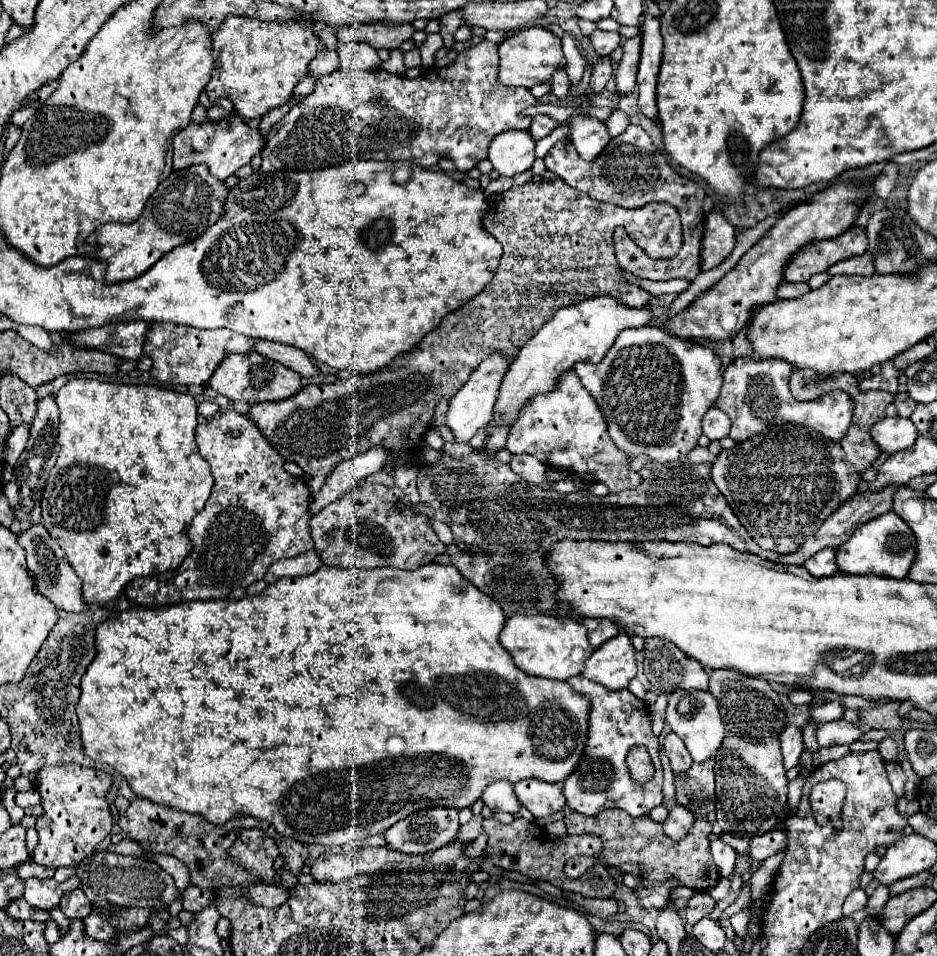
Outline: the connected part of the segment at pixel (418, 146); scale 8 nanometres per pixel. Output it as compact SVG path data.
M479 41L461 51L449 67L431 69L415 79L383 71L377 51L367 43L341 43L339 62L337 71L317 79L313 93L301 99L277 125L273 125L267 147L263 149L261 171L313 171L341 165L351 159L411 161L429 169L437 165L441 157L447 157L455 163L457 171L467 173L479 161L487 159L487 147L495 135L507 129L529 129L531 117L523 117L521 111L537 103L525 87L505 87L499 83L499 55L497 45L491 41Z

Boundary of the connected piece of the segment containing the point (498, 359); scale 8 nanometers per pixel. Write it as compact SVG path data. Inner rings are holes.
M493 353L493 355L485 357L485 361L469 377L469 381L449 399L449 411L447 411L445 425L451 429L455 441L467 443L477 433L477 429L485 427L491 421L491 417L493 417L493 405L495 405L495 399L499 395L499 385L503 381L507 369L509 369L509 363L507 363L505 355Z

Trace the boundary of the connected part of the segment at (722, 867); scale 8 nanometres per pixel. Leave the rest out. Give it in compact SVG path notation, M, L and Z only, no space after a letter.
M713 839L711 841L711 853L713 853L713 861L721 873L721 877L729 877L733 867L735 867L735 857L737 857L737 851L727 845L725 841L721 839Z

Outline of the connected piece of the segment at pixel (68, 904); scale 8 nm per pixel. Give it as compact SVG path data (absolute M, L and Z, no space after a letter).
M75 889L73 893L67 893L67 895L61 899L59 909L61 909L71 921L77 921L77 919L85 919L85 917L91 913L91 901L87 899L87 895L85 895L81 889Z

